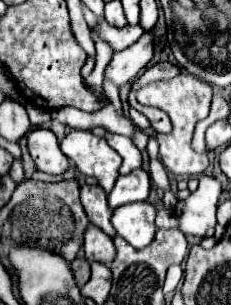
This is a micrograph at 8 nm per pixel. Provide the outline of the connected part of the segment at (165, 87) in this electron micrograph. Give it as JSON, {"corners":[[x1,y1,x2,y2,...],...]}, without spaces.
{"corners":[[180,73,178,77,170,79,170,81,156,81,150,83,146,87,142,87,138,91,138,101,142,105,152,105,158,107,162,111,168,113,170,121,172,121,172,131,170,133,154,132,151,137,158,141,160,147,160,159,164,163,164,167,174,175,174,177,184,177,184,175,200,175,204,173,204,169,208,167,208,157,206,153,196,153,190,147,192,141,192,133,194,133,194,125,208,117,208,109,210,109,210,85,200,81,198,77,190,75,190,73]]}

